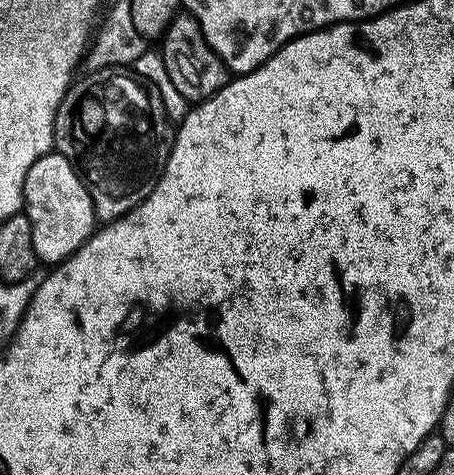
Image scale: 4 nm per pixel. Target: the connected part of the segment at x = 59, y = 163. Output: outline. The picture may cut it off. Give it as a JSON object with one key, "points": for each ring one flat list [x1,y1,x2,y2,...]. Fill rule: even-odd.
{"points":[[50,152,35,160,35,164,31,164,31,172,27,172,27,180,23,184,23,196,23,213,31,220,31,240,35,240,35,252,42,263,56,264,65,261,91,237,98,225,97,213,84,180,62,154]]}

